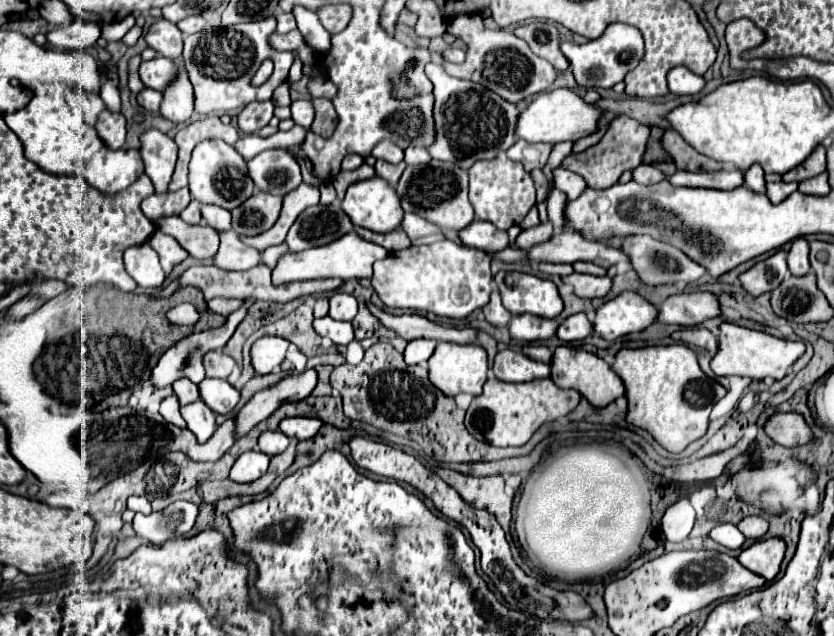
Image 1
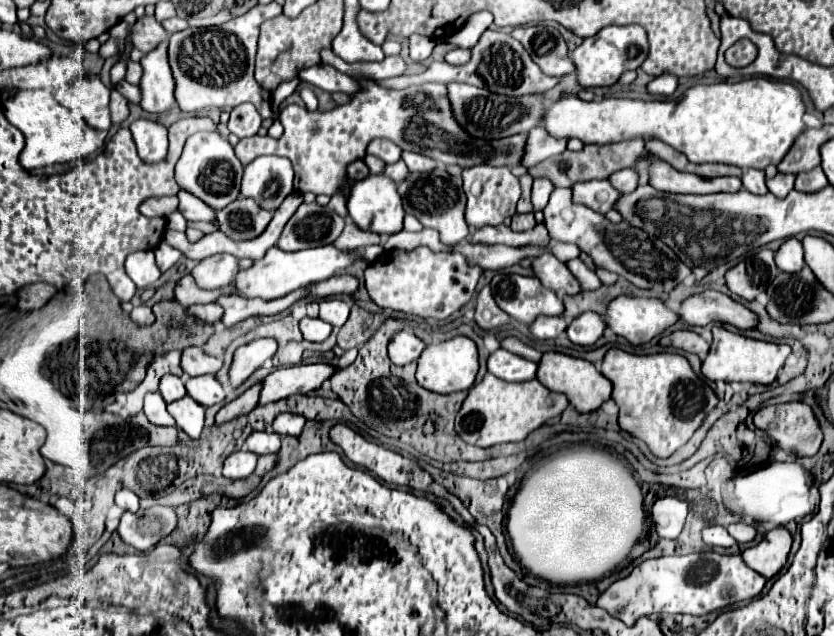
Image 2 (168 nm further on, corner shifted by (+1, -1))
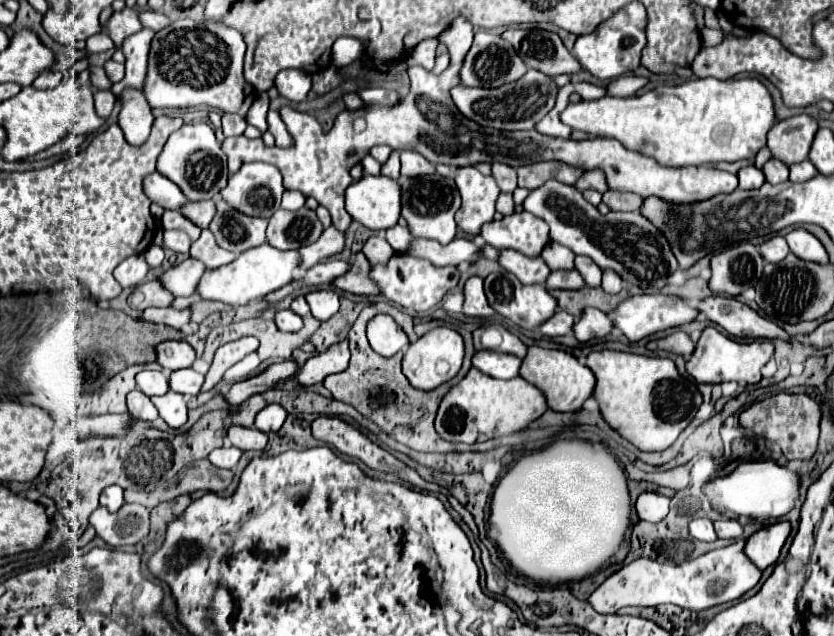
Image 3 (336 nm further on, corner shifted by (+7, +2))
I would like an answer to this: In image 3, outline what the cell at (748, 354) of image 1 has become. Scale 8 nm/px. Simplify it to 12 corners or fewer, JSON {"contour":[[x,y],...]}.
{"contour":[[705,327],[687,373],[697,383],[755,385],[771,341]]}

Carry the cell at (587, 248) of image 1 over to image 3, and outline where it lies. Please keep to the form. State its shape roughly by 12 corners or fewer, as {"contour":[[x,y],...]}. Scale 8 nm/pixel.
{"contour":[[415,239],[411,251],[437,267],[475,263],[481,243],[453,239],[441,245],[431,239]]}

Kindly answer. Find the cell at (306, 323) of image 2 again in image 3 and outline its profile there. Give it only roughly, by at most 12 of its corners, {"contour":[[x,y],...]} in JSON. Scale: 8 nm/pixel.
{"contour":[[291,309],[279,311],[275,323],[281,331],[299,331],[303,319]]}

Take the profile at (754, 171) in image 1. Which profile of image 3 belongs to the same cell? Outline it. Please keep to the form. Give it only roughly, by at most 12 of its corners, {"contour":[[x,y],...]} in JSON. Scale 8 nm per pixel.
{"contour":[[753,165],[739,169],[739,189],[759,189],[763,171]]}

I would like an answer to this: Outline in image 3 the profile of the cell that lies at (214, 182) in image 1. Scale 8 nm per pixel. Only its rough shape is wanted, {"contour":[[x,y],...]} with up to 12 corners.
{"contour":[[207,123],[183,125],[157,171],[189,201],[217,199],[227,155]]}

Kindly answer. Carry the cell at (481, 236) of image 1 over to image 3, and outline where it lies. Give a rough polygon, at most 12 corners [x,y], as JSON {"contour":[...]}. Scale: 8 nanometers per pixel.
{"contour":[[527,211],[485,223],[491,247],[537,257],[547,223]]}

